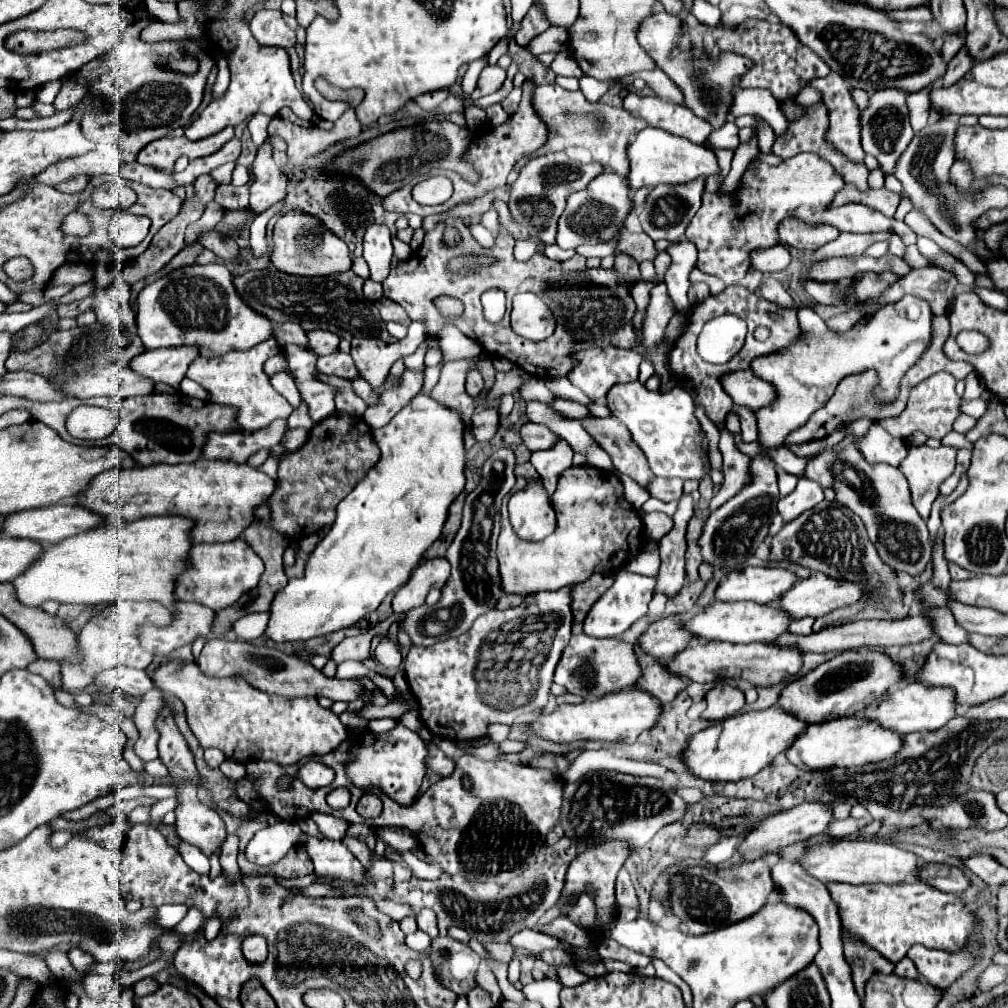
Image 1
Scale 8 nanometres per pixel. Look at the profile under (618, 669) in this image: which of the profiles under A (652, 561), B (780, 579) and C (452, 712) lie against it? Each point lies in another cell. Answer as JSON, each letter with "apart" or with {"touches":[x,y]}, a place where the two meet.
{"A":"apart","B":"apart","C":{"touches":[560,658]}}

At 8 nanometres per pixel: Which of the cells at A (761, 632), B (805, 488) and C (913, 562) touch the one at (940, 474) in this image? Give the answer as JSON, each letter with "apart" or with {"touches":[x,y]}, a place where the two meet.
{"A":"apart","B":"apart","C":{"touches":[910,494]}}

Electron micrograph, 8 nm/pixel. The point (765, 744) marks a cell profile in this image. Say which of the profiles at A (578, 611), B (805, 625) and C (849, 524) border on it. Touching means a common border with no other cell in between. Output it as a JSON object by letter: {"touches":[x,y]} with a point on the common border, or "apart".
{"A":"apart","B":"apart","C":"apart"}

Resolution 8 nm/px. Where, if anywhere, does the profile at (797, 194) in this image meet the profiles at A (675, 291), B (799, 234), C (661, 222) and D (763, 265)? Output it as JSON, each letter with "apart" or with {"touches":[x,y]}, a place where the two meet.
{"A":{"touches":[695,247]},"B":{"touches":[804,222]},"C":{"touches":[694,215]},"D":{"touches":[756,249]}}

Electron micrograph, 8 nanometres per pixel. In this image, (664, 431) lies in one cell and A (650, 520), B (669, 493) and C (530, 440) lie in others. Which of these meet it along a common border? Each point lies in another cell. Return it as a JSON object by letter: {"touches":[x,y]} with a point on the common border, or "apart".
{"A":"apart","B":{"touches":[669,477]},"C":"apart"}

